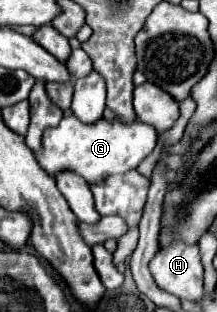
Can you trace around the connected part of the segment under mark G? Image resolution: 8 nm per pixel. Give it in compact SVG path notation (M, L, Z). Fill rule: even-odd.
M75 115L63 117L61 123L53 129L47 129L43 133L43 155L35 155L39 165L47 169L51 175L57 175L59 171L77 171L85 181L103 181L107 175L115 173L127 173L129 169L135 169L153 149L157 143L157 131L155 127L135 119L131 123L125 123L117 117L105 119L101 117L95 123L81 123Z

